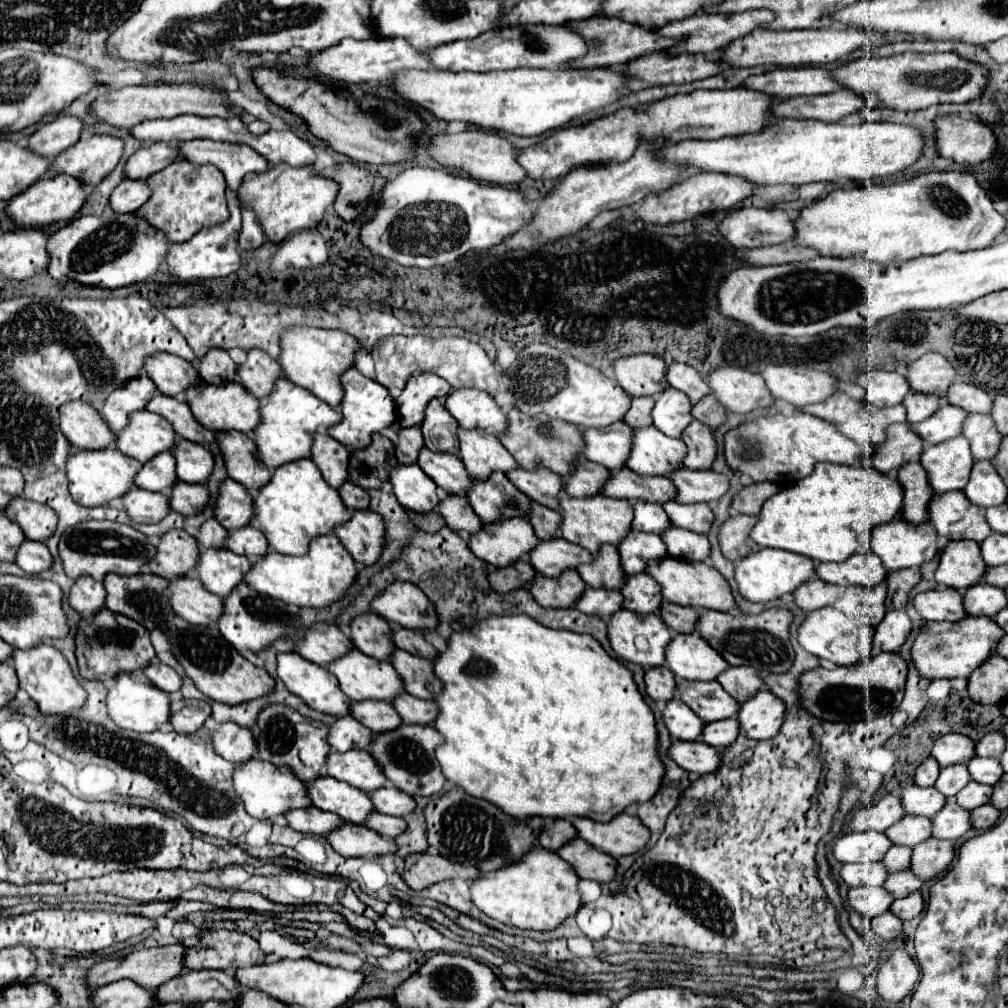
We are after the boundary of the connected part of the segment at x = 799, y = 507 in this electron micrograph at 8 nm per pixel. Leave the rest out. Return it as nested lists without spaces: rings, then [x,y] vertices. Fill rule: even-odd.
[[[816,463],[812,475],[780,489],[762,505],[750,539],[760,547],[800,553],[812,561],[842,561],[858,549],[858,535],[894,521],[900,503],[902,487],[884,473],[858,465]]]

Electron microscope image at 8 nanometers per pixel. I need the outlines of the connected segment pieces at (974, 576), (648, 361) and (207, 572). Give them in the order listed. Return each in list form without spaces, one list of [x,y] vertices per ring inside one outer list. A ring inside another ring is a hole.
[[[950,541],[940,551],[940,563],[934,573],[938,585],[946,585],[952,589],[966,589],[972,583],[978,583],[986,565],[982,563],[982,555],[978,555],[976,541]]]
[[[648,353],[620,357],[612,363],[612,371],[614,377],[618,379],[618,385],[630,397],[654,395],[664,391],[666,389],[664,369],[666,363],[660,357]]]
[[[204,549],[196,561],[196,577],[214,595],[226,597],[234,585],[242,581],[242,571],[250,567],[250,561],[242,555],[234,555],[228,549]]]

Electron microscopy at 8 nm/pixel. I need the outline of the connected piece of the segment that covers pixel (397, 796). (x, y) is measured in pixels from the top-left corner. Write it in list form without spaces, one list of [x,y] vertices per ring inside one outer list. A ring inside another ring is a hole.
[[[380,787],[370,793],[370,801],[378,813],[384,815],[394,815],[394,817],[406,817],[414,811],[416,803],[410,795],[402,795],[396,787]]]

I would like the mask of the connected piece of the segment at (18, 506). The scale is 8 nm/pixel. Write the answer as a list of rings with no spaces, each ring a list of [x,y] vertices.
[[[24,497],[12,499],[8,503],[6,517],[18,523],[26,539],[32,541],[46,541],[54,533],[56,519],[58,519],[50,507],[36,501],[28,501]]]

